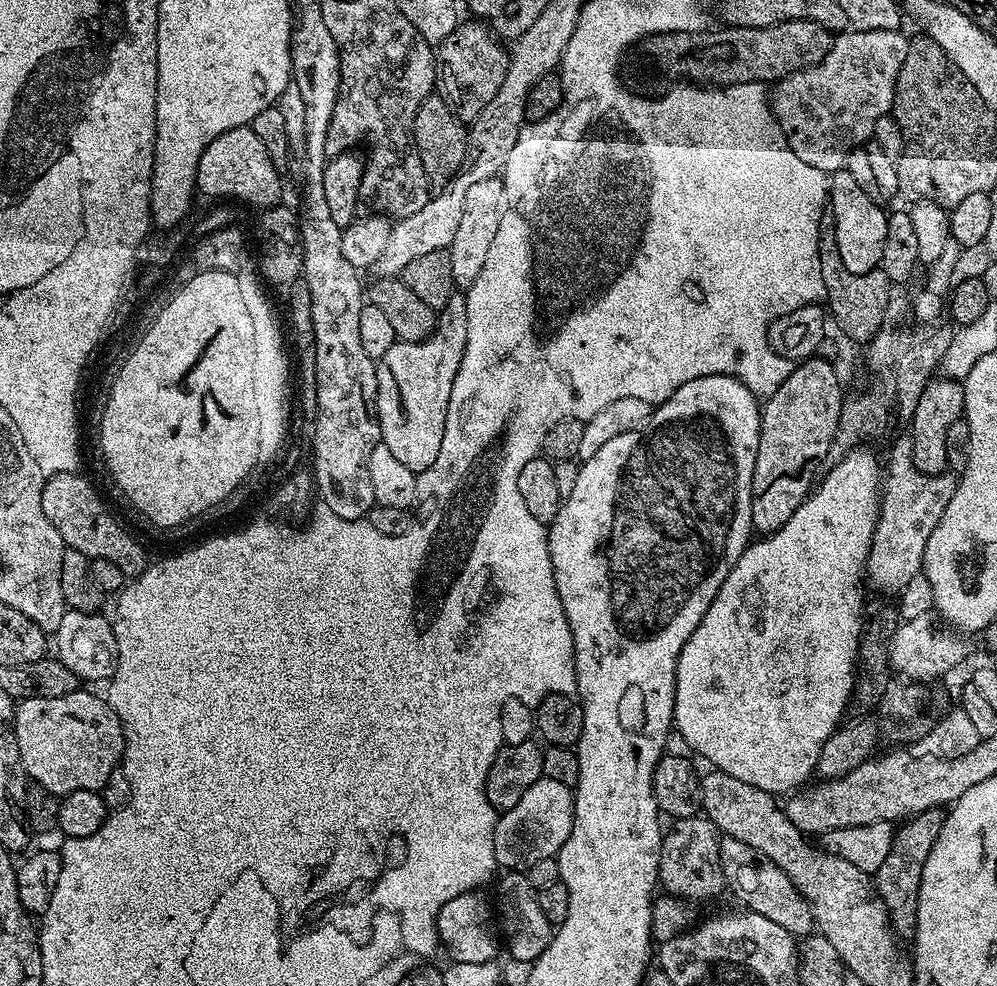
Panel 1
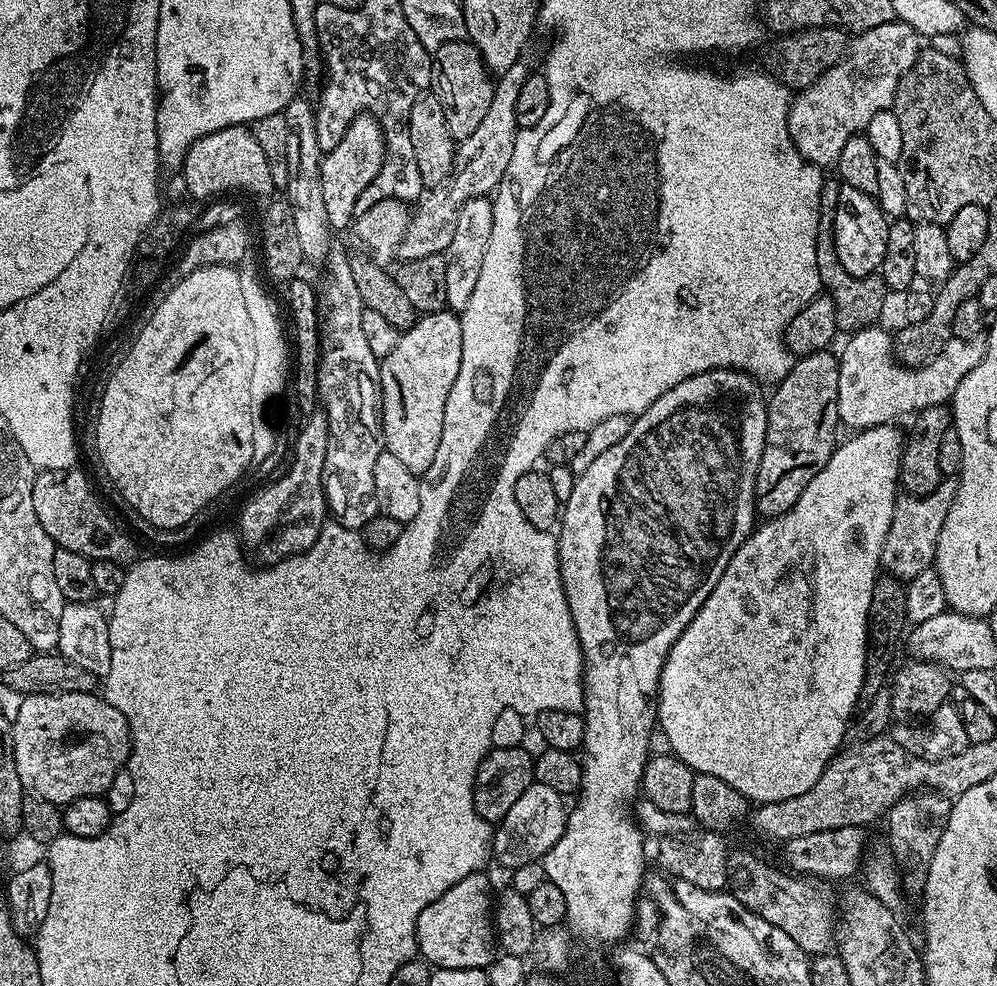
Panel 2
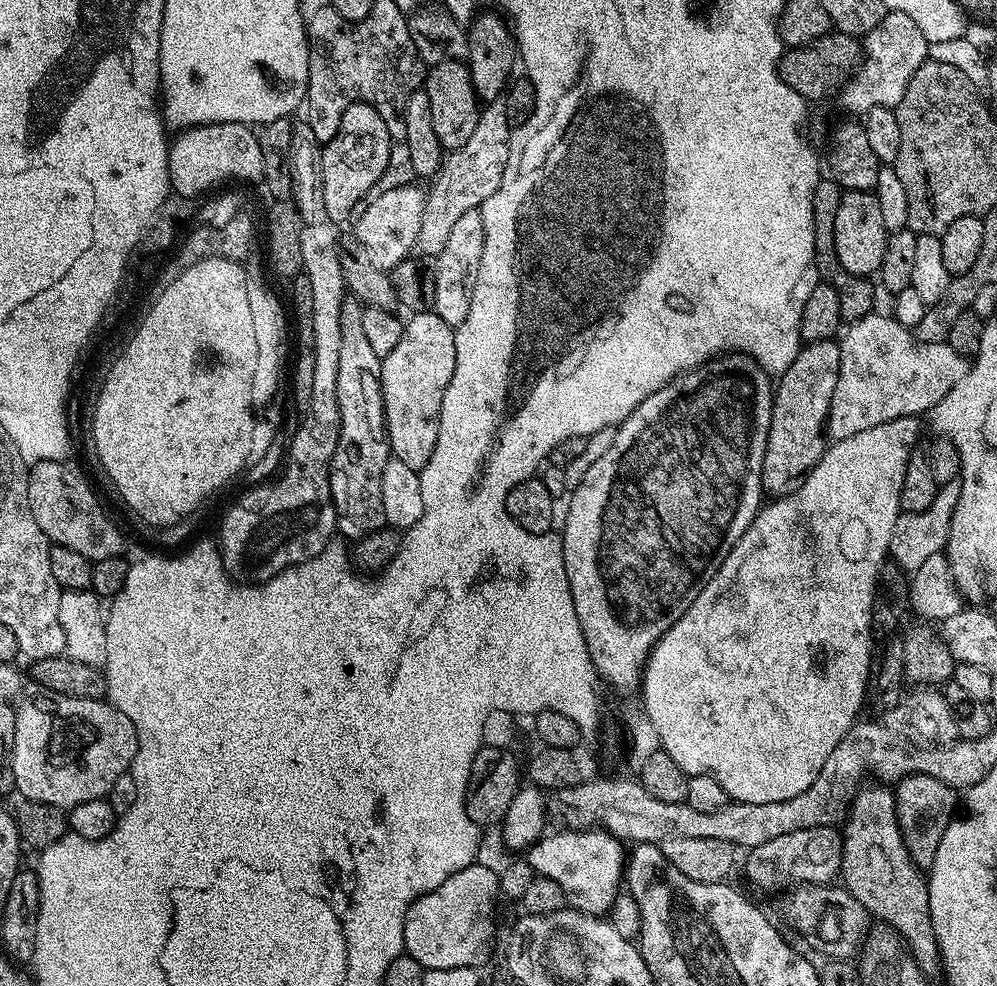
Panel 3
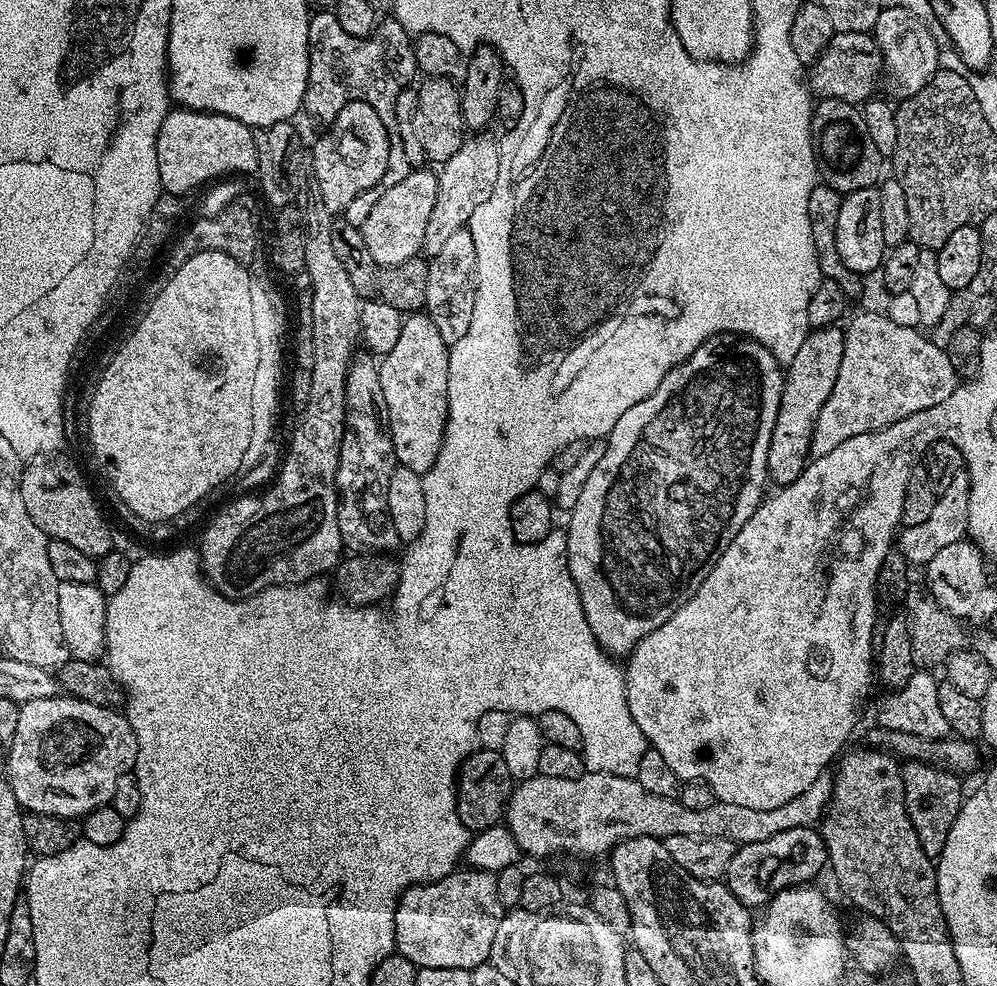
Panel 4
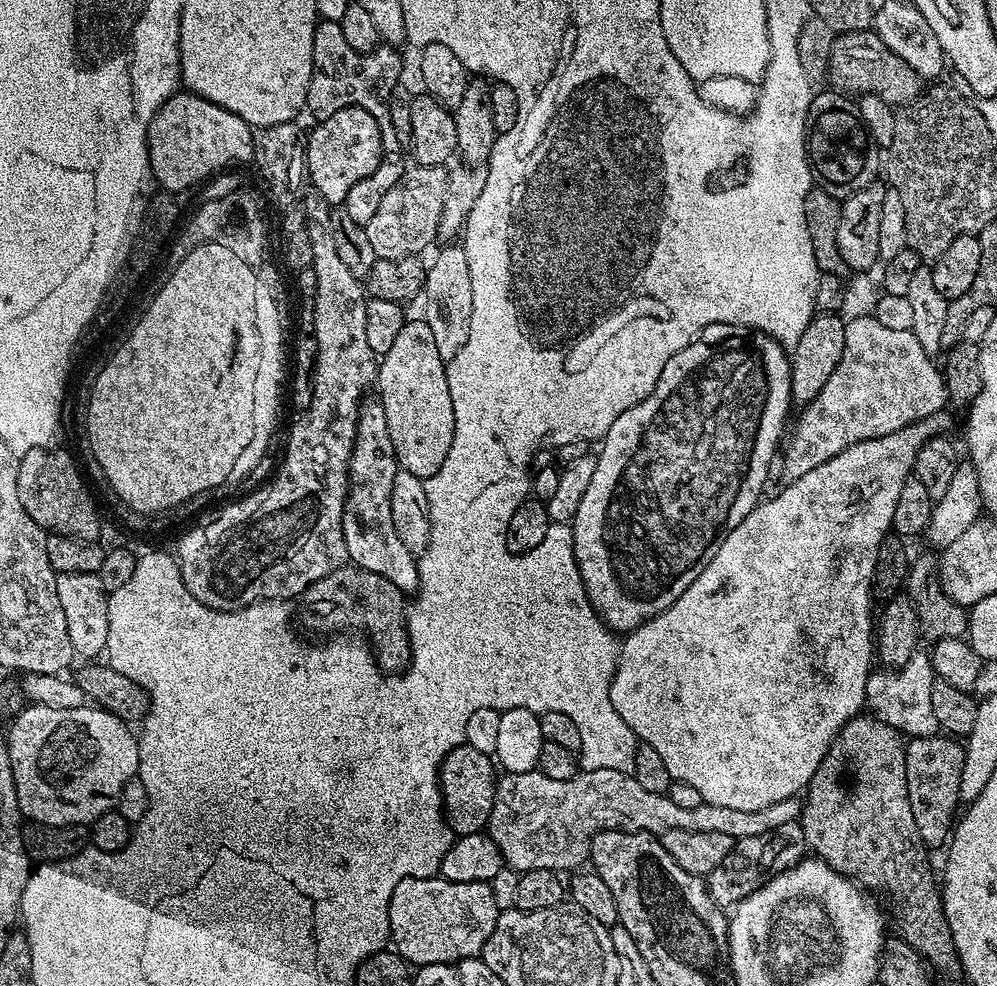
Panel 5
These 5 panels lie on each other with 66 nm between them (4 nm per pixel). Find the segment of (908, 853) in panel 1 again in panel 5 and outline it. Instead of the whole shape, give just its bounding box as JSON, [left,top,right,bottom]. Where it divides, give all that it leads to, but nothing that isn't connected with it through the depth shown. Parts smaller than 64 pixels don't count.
[904,734,966,850]

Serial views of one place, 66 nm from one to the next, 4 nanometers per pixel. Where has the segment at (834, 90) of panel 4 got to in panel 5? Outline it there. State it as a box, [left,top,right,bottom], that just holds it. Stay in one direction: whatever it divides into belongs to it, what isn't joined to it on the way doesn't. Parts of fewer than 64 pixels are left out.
[827,30,922,106]

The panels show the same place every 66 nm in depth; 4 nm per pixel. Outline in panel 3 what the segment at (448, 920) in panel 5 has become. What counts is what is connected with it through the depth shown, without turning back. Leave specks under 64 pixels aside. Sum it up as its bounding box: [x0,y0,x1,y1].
[404,862,499,970]

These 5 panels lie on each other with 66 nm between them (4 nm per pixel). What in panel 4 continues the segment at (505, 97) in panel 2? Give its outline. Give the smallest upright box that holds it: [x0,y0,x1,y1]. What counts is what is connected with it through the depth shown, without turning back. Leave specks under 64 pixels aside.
[422,134,500,258]

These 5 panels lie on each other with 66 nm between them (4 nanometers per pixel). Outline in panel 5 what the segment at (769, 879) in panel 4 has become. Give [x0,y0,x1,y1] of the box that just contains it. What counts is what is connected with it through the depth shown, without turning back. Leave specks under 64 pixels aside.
[706,822,806,909]

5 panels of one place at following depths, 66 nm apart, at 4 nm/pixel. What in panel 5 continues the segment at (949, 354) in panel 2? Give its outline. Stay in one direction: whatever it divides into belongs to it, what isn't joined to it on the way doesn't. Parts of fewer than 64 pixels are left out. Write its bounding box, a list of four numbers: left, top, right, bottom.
[784,315,949,481]

